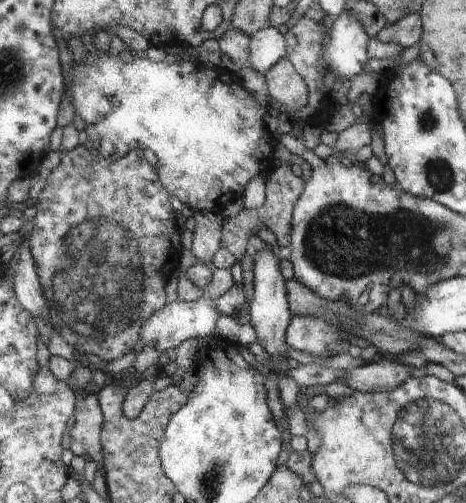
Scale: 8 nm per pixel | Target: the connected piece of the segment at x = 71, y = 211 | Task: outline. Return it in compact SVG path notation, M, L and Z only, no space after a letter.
M78 145L72 150L64 151L61 155L59 165L53 170L46 172L46 183L36 198L36 215L31 218L32 230L30 232L30 250L35 262L36 272L39 276L44 296L46 297L46 308L48 308L48 321L54 328L55 334L60 334L68 345L77 353L84 355L94 354L100 358L122 359L120 356L130 356L134 353L134 346L138 340L142 340L142 328L146 326L149 318L166 306L166 292L164 288L166 283L178 271L178 262L180 260L179 235L183 228L178 226L178 220L175 218L174 196L162 184L159 175L161 168L150 164L146 160L146 152L140 149L130 150L125 156L108 159L108 162L102 159L102 164L98 164L96 153L90 153L84 145Z

